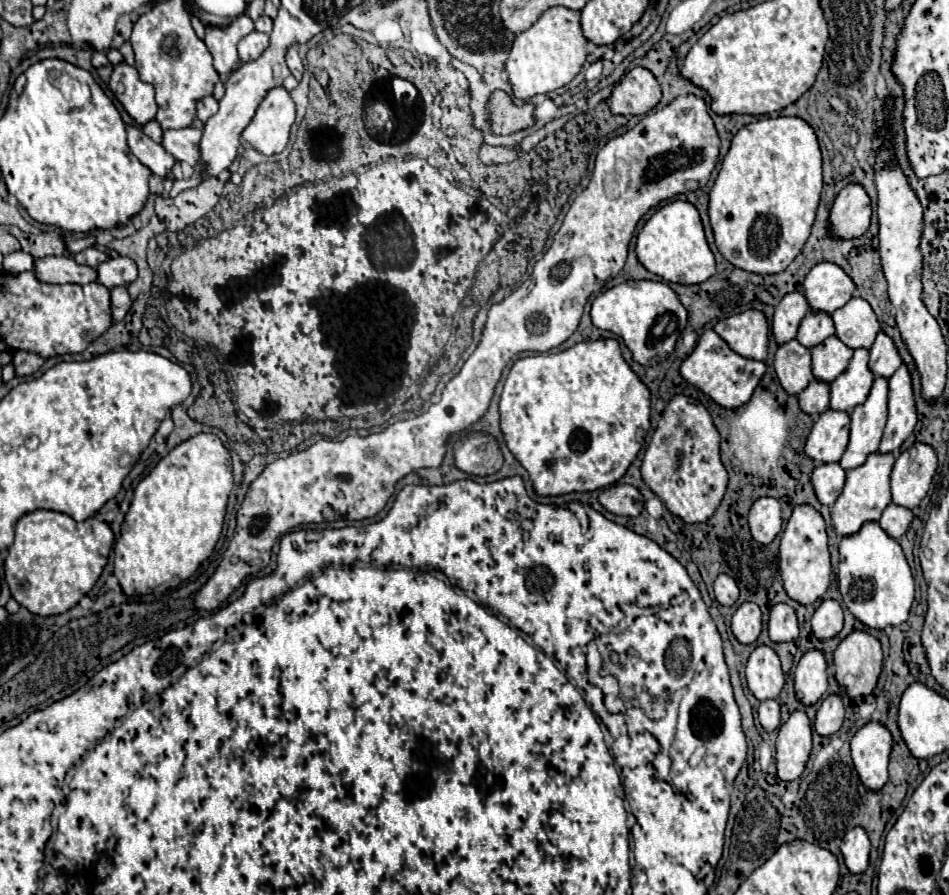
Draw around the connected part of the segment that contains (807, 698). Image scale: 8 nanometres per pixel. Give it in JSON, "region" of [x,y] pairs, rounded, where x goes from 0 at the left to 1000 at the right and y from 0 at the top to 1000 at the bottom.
{"region":[[[851,726],[837,751],[837,762],[839,762],[839,780],[847,787],[854,789],[866,780],[866,775],[872,769],[872,742],[868,735],[866,726]]]}

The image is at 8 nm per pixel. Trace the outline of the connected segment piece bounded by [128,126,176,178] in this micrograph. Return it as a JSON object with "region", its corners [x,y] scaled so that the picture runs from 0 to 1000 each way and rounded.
{"region":[[[135,141],[135,163],[141,174],[160,190],[162,197],[175,199],[183,185],[183,174],[179,174],[169,161],[160,159],[148,141]]]}

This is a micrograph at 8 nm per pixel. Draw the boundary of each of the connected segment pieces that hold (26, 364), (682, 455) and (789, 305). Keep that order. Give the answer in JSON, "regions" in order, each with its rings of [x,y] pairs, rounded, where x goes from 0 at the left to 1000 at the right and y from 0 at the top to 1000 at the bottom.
{"regions":[[[[15,393],[13,396],[13,409],[17,420],[34,420],[42,409],[46,407],[46,400],[34,396],[34,393]]],[[[719,440],[706,447],[681,501],[677,534],[704,570],[721,583],[744,583],[752,574],[765,550],[767,527],[759,516],[759,485],[738,449]]],[[[843,324],[832,326],[822,335],[822,340],[818,342],[818,349],[816,349],[816,358],[813,358],[813,371],[816,371],[820,384],[826,384],[826,382],[839,378],[841,364],[851,346],[854,346],[851,335]]]]}

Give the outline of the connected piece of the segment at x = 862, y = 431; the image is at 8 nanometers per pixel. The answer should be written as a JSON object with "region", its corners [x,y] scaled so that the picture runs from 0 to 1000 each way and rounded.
{"region":[[[925,420],[910,451],[904,451],[896,467],[896,496],[885,512],[889,525],[898,525],[910,518],[913,509],[925,503],[929,480],[936,463],[936,425]]]}

